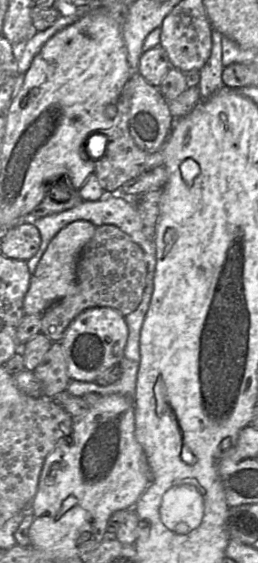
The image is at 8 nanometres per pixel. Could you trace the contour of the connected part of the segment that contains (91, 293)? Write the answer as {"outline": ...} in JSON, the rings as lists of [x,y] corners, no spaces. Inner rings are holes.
{"outline":[[[96,226],[91,240],[84,246],[77,263],[76,292],[42,314],[41,331],[52,342],[60,342],[72,320],[92,307],[110,307],[126,316],[137,309],[146,285],[147,264],[142,248],[118,227]]]}

